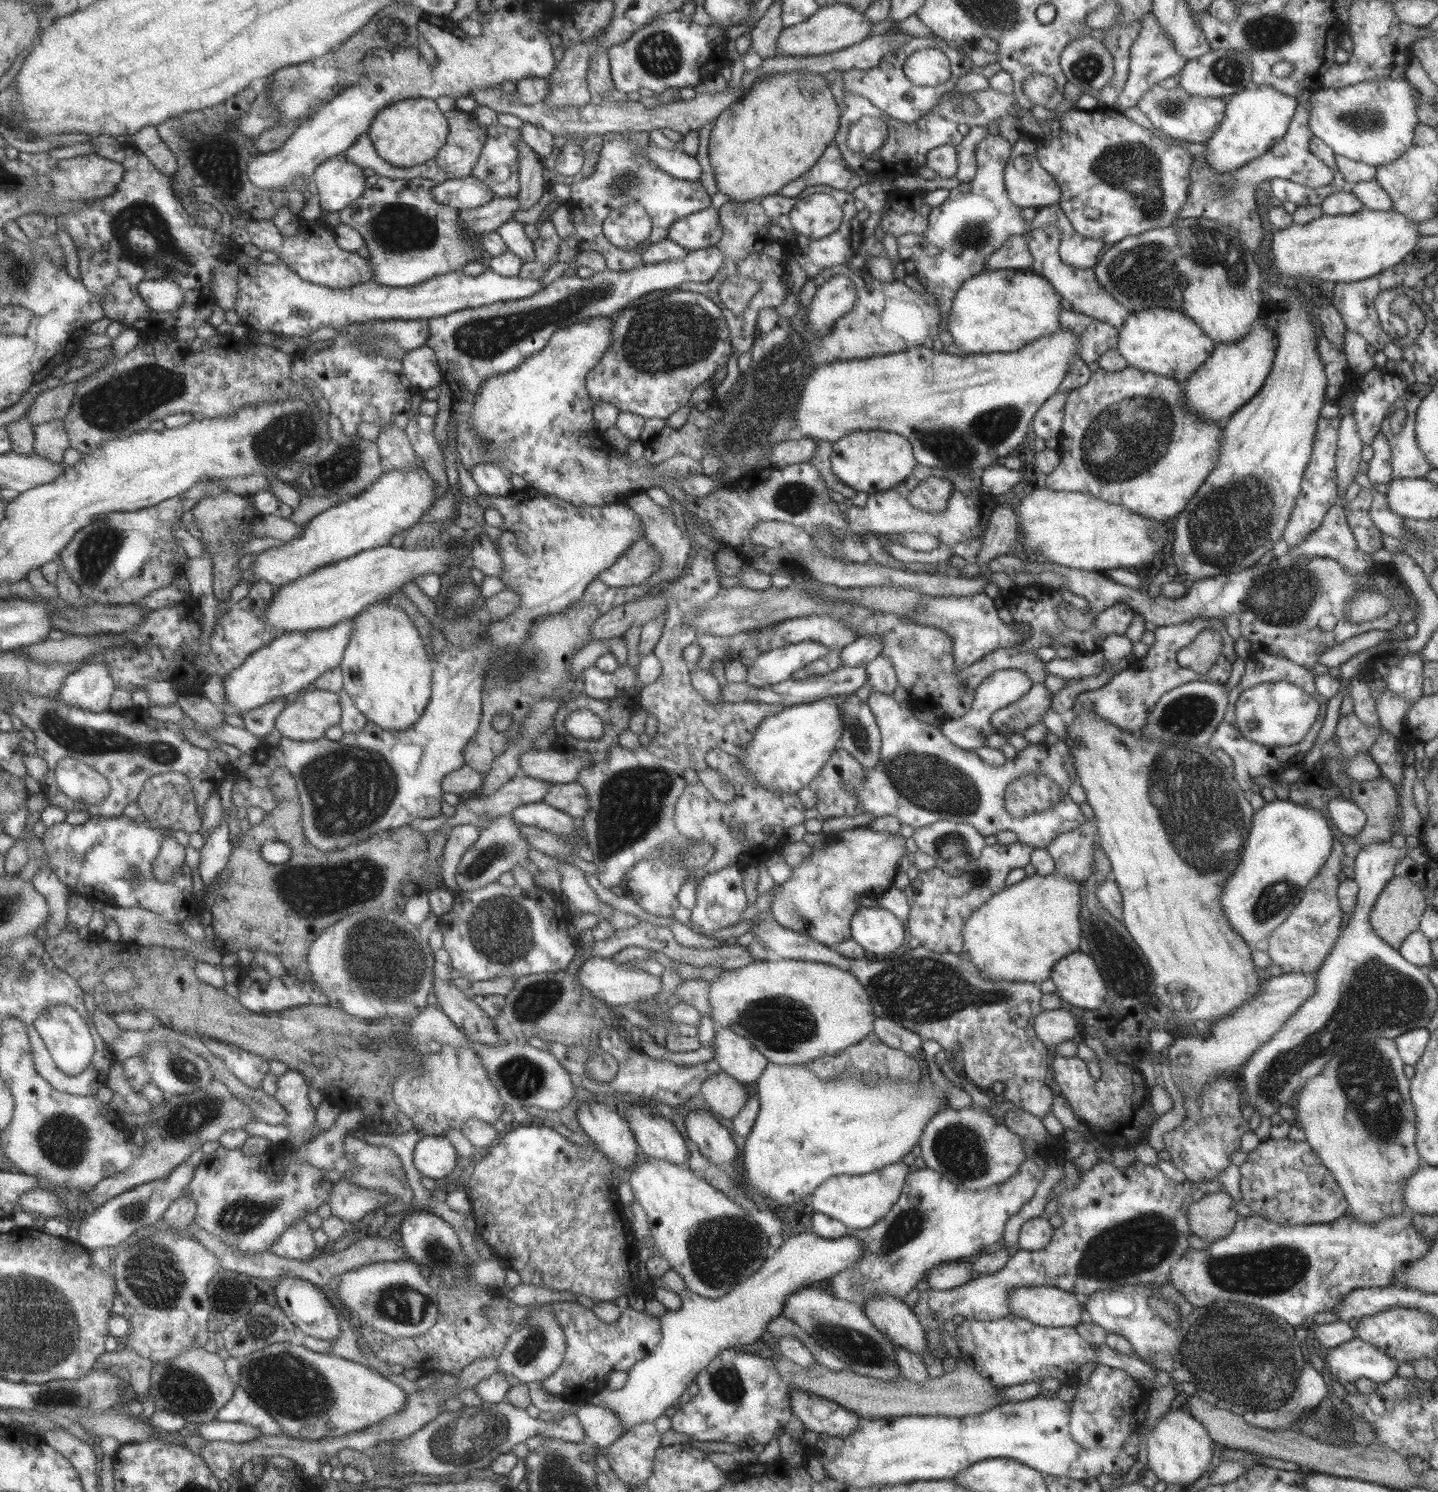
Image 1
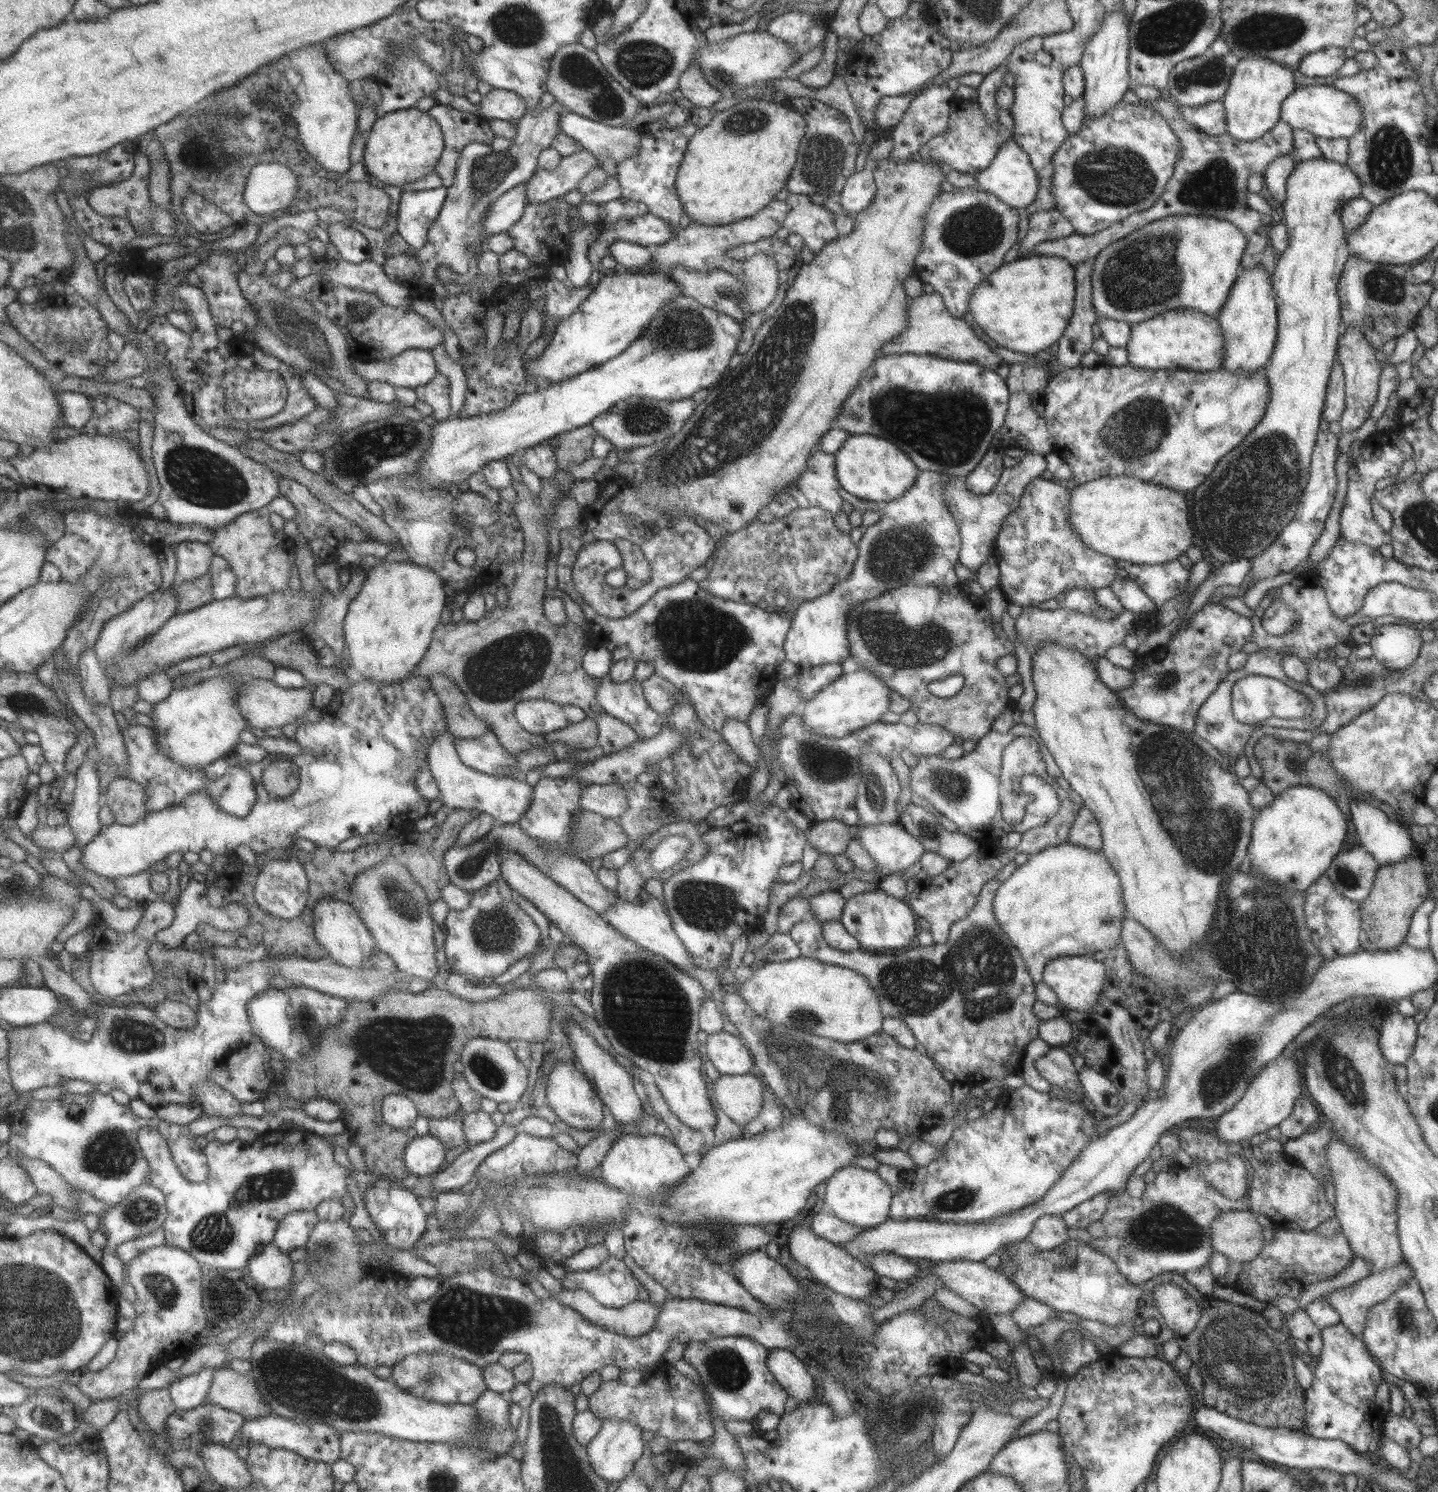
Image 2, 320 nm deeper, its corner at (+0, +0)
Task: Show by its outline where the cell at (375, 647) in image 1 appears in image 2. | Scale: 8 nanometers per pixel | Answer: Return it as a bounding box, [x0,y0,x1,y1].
[345,559,445,685]

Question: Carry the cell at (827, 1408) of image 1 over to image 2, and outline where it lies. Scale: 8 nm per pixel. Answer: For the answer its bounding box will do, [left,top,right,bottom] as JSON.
[766,1348,813,1404]

